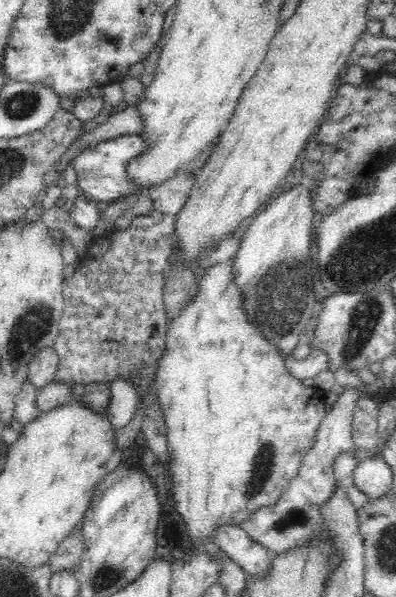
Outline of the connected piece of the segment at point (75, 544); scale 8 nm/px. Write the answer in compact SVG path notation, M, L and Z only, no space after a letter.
M82 525L76 527L59 542L56 551L50 556L49 564L52 571L74 571L83 552Z

